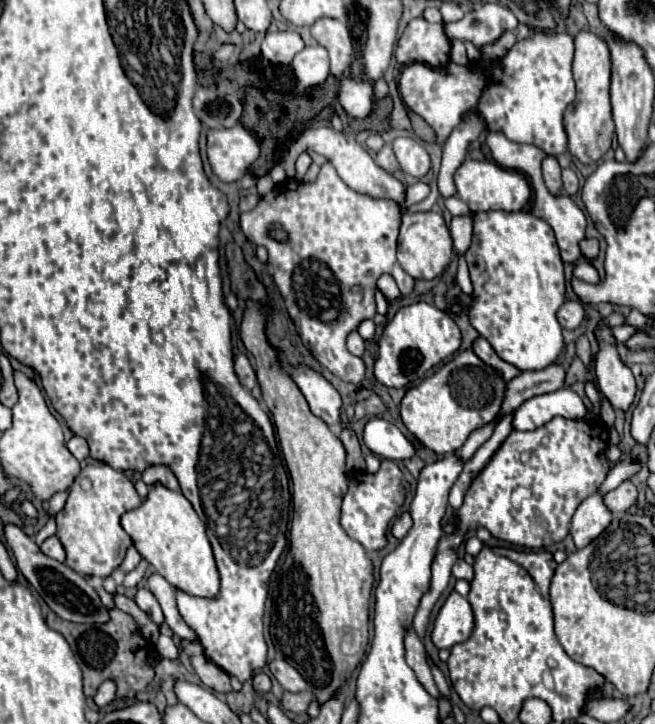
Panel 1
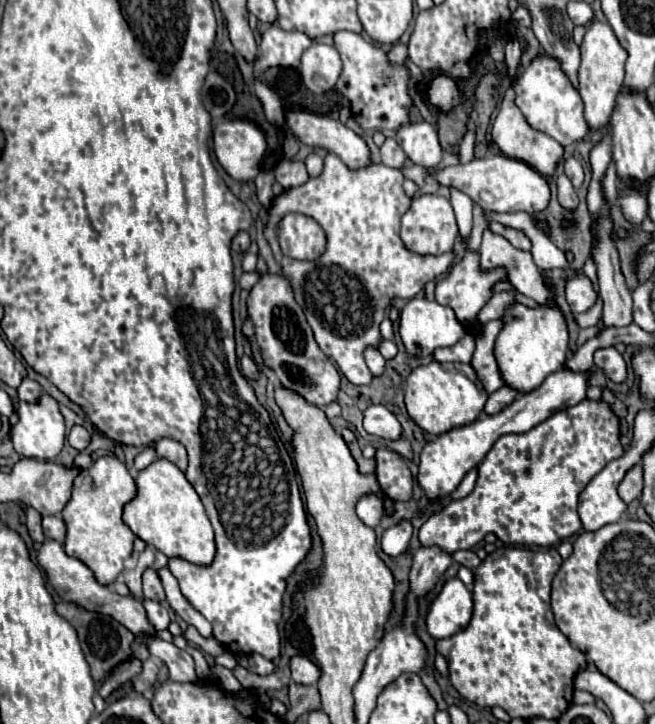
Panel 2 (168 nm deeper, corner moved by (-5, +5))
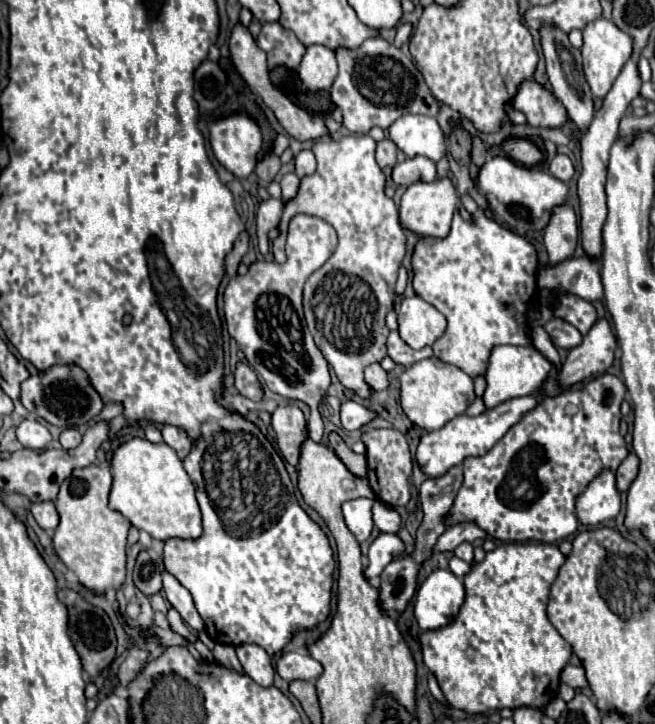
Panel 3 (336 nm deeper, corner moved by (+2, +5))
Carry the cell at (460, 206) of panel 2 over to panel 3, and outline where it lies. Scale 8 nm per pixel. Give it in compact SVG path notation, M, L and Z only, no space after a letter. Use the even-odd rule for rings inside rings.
M481 208L472 214L471 221L462 218L456 210L446 238L420 236L412 254L414 292L426 302L430 302L434 308L438 308L448 320L446 332L432 344L434 356L448 364L454 364L472 378L478 378L486 374L488 358L494 346L500 344L528 346L530 344L528 312L538 308L536 270L538 270L536 248L524 236L498 224L494 218L488 218Z

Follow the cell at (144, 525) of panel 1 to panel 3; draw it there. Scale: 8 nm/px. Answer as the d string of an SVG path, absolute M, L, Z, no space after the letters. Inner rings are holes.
M130 438L112 452L110 506L122 512L132 526L146 530L152 538L198 538L202 534L200 508L194 486L178 458L166 442L152 444L146 438Z

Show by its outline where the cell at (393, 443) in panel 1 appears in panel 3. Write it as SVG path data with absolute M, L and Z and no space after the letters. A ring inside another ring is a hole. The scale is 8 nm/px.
M344 400L340 406L340 422L344 430L358 430L366 422L370 422L376 414L370 412L366 406L354 402L354 400Z

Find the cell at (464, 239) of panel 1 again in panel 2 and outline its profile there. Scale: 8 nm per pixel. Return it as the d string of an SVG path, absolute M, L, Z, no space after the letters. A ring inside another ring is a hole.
M327 154L321 176L309 178L303 186L275 196L267 212L265 238L277 264L291 282L295 300L305 312L315 342L337 362L339 370L353 384L369 384L373 378L363 360L363 346L379 344L379 324L391 300L415 298L427 282L441 278L455 258L455 252L417 256L405 250L399 238L399 224L409 204L411 198L403 192L401 170L387 168L379 162L363 170L347 170L339 156ZM287 212L315 218L325 230L325 252L317 260L293 260L281 252L275 226Z

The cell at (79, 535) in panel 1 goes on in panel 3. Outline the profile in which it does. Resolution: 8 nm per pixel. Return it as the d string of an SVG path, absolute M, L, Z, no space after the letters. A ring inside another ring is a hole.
M90 464L74 470L62 484L56 496L56 510L60 524L54 532L54 552L72 570L80 584L92 594L106 594L110 588L118 590L126 580L126 536L130 522L108 506L112 474L108 468Z

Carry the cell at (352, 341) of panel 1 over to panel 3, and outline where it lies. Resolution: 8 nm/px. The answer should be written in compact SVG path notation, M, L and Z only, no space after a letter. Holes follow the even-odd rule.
M372 364L368 366L368 370L364 372L366 374L366 382L370 384L372 390L384 390L388 388L388 378L386 378L386 370L380 366L380 364Z

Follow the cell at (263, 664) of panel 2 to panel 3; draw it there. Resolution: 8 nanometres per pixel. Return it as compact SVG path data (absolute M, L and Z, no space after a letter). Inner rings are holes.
M240 644L240 646L236 646L236 654L238 654L238 660L240 660L244 672L254 682L260 682L260 686L270 686L272 684L274 668L272 668L270 656L266 654L266 650L262 646Z

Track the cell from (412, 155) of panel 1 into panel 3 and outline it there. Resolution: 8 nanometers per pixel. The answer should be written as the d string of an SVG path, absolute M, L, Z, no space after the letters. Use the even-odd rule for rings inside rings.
M406 114L390 126L390 138L408 156L426 156L438 162L446 154L446 136L436 118Z

